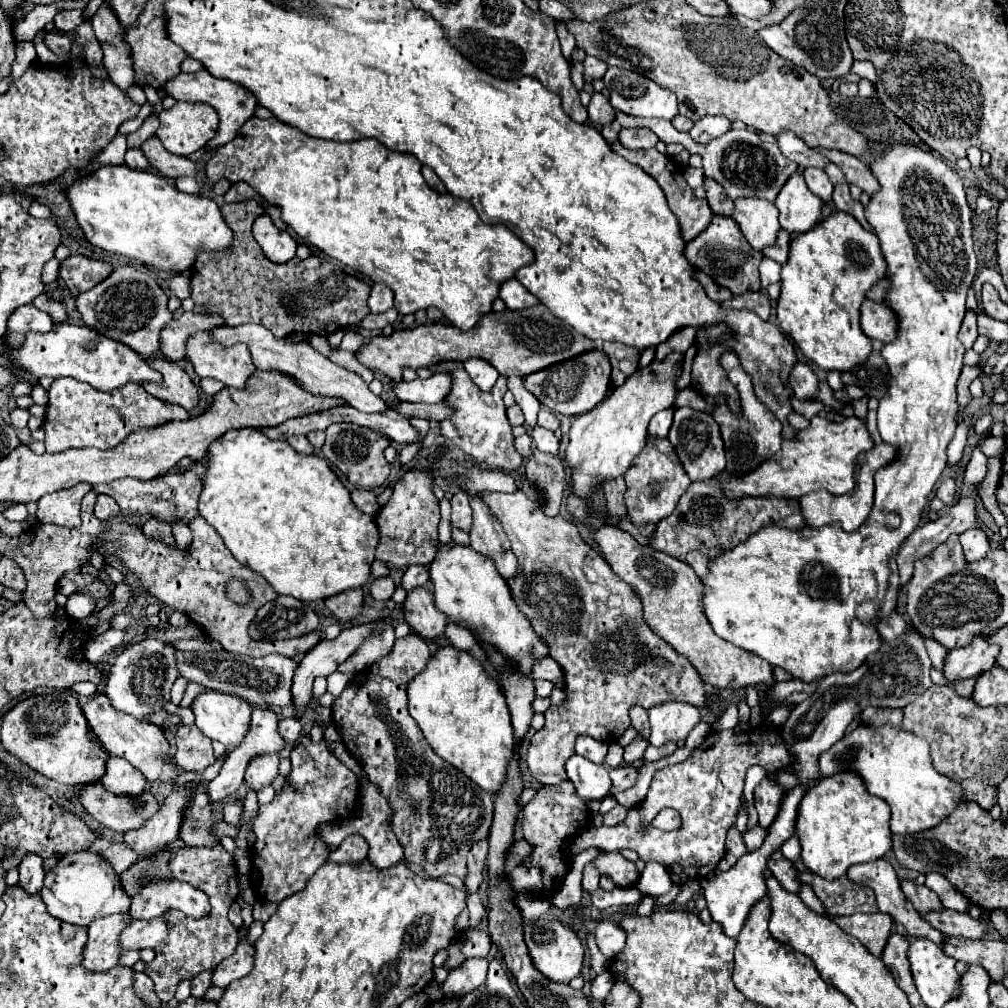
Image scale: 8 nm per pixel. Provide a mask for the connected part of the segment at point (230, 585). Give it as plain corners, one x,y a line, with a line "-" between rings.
228,581
226,583
226,597
238,605
246,605
250,603
250,591
246,589
246,585
242,581

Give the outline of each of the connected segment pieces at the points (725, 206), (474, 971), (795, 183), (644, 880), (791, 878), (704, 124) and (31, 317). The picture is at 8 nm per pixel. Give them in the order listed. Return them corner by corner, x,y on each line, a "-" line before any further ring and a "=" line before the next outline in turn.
704,177
704,189
706,189
706,201
716,215
732,215
734,213
734,201
730,201
730,197
722,189
722,185
718,185
710,177
=
466,959
464,965
452,969
448,979
440,985
444,997
460,999
466,993
470,993
470,989
476,989
482,983
482,979
486,979
486,969
488,959
=
800,173
786,181
774,203
780,209
780,225
790,235
812,229
822,217
822,201
810,193
=
646,861
644,877
640,873
640,881
636,883
638,891
642,891
644,895
650,895
650,897
660,897
660,895
668,893
672,885
674,883
670,881
668,871
660,863
656,863
656,861
=
774,851
770,857
768,857
768,863
770,863
770,871
774,873
774,877
782,883
784,889
792,891
792,893
798,893
798,879
796,879
796,869
794,869
794,863
790,863
788,859
782,857
780,851
=
702,117
694,121
688,133
696,143
706,143
712,141
714,137
720,137
728,129
730,129
730,121
726,121
726,117
=
32,303
18,307
10,317
8,317
8,333
14,337
14,341
22,341
22,337
28,331
50,331
52,329
50,315
44,311
38,311

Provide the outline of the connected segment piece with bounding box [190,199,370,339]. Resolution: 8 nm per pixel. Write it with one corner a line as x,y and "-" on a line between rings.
240,201
220,207
226,225
230,225
234,239
224,251
200,251
192,265
192,301
208,303
212,313
222,313
228,325
260,323
274,333
276,339
284,339
290,333
328,335
350,323
360,323
368,313
366,299
370,285
362,279
348,275
342,267
326,261
318,255
308,259
294,257
290,263
274,265
262,257
258,243
252,237
252,223
264,213
264,207
254,201

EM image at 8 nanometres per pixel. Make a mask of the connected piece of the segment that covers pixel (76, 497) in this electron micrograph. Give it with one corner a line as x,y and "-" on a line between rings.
74,485
66,491
56,491
40,497
36,519
40,523
52,523
62,527
80,525
80,501
90,491
90,485

